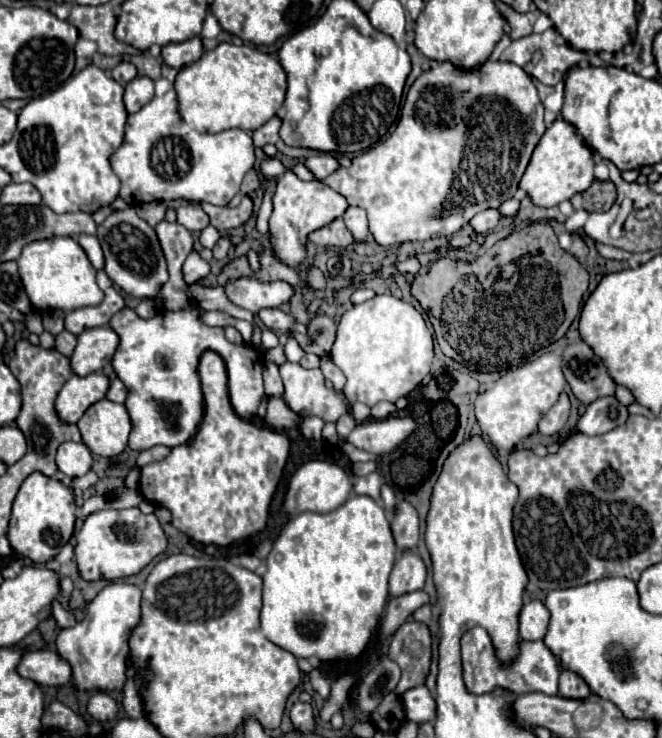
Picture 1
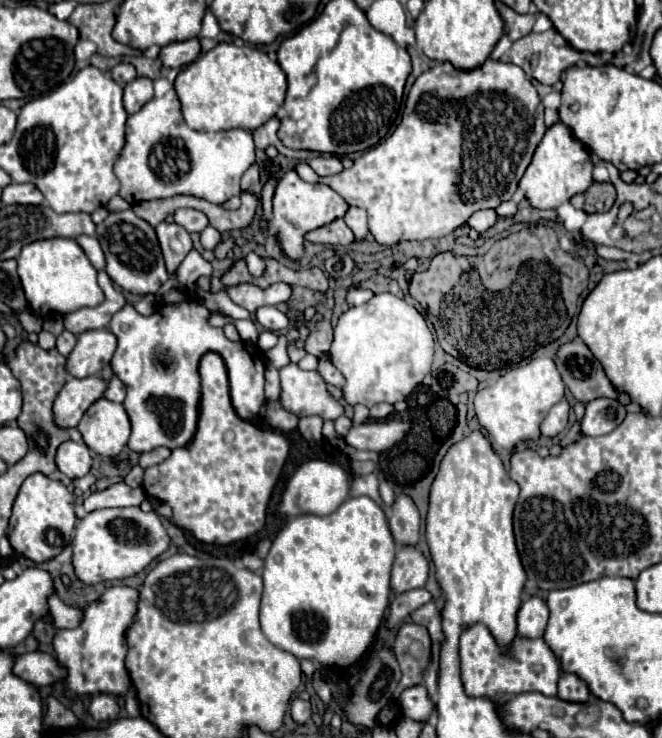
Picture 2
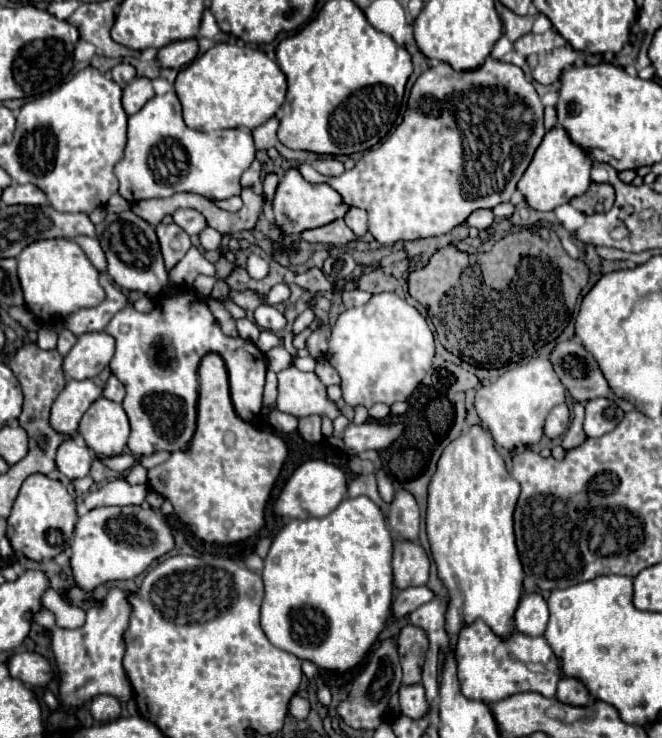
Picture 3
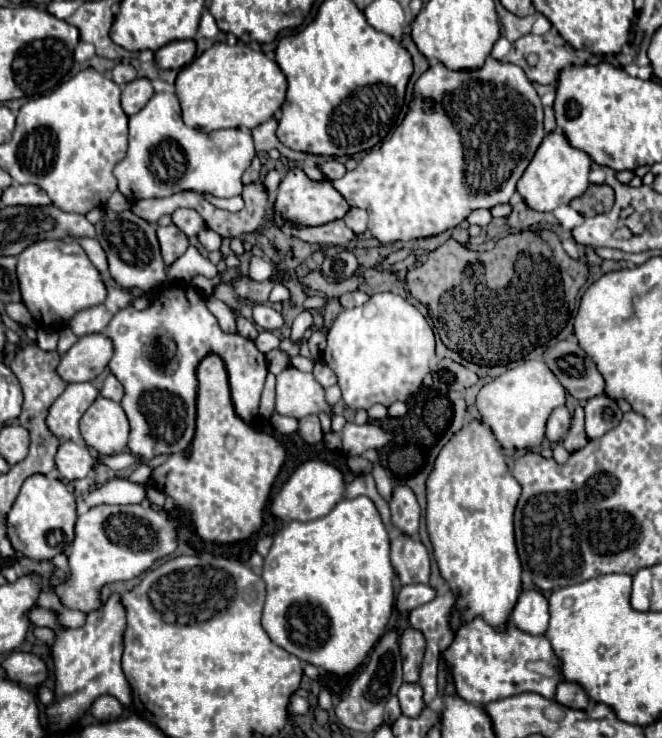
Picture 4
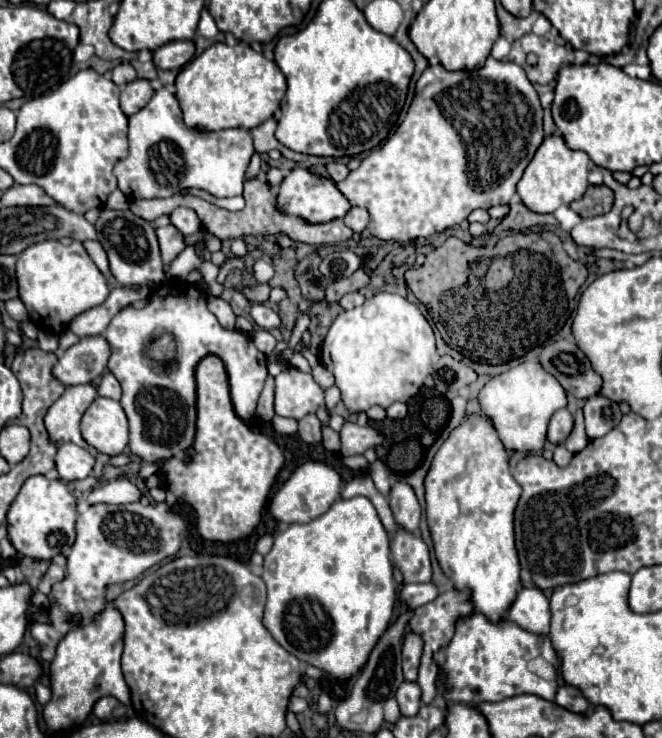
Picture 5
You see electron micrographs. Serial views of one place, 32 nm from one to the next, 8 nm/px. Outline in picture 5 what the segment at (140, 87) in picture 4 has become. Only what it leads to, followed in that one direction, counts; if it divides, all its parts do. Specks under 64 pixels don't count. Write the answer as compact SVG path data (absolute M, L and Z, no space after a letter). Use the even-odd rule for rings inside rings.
M132 80L132 84L126 84L122 88L122 94L120 94L120 108L126 116L132 116L136 114L140 108L144 108L148 104L148 100L152 98L154 90L150 86L148 80Z

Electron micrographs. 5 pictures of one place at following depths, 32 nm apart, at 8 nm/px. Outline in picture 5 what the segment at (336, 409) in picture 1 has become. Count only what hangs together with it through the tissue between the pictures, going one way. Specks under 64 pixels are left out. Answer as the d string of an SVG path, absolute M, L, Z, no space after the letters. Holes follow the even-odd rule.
M286 366L274 380L274 410L278 416L300 420L306 414L316 412L318 406L324 406L324 390L310 374L304 374L294 366Z

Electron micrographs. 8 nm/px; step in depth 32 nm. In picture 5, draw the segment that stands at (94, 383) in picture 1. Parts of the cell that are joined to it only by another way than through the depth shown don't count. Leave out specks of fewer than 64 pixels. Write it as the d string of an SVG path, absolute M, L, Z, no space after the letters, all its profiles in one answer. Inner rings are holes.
M92 384L72 386L72 388L66 388L64 394L50 406L44 418L44 426L48 430L50 440L56 446L64 442L74 442L82 448L88 448L78 426L84 410L90 406L94 398L96 398L96 388Z

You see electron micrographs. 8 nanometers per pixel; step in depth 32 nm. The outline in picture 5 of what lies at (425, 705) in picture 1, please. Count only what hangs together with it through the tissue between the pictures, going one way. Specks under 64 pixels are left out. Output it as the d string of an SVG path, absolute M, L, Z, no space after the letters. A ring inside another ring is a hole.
M402 682L396 690L400 716L416 716L420 710L420 686L416 682Z

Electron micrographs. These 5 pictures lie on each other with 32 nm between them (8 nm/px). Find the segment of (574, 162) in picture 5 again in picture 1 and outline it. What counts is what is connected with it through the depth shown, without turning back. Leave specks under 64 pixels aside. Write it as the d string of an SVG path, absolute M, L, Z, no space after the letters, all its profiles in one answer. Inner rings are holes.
M558 118L544 132L540 144L536 146L532 160L520 180L520 188L526 190L534 206L554 208L560 202L570 200L574 194L590 188L590 184L594 182L592 168L594 168L592 150L584 144L584 140L580 140L580 136L576 136L576 130L568 122Z

